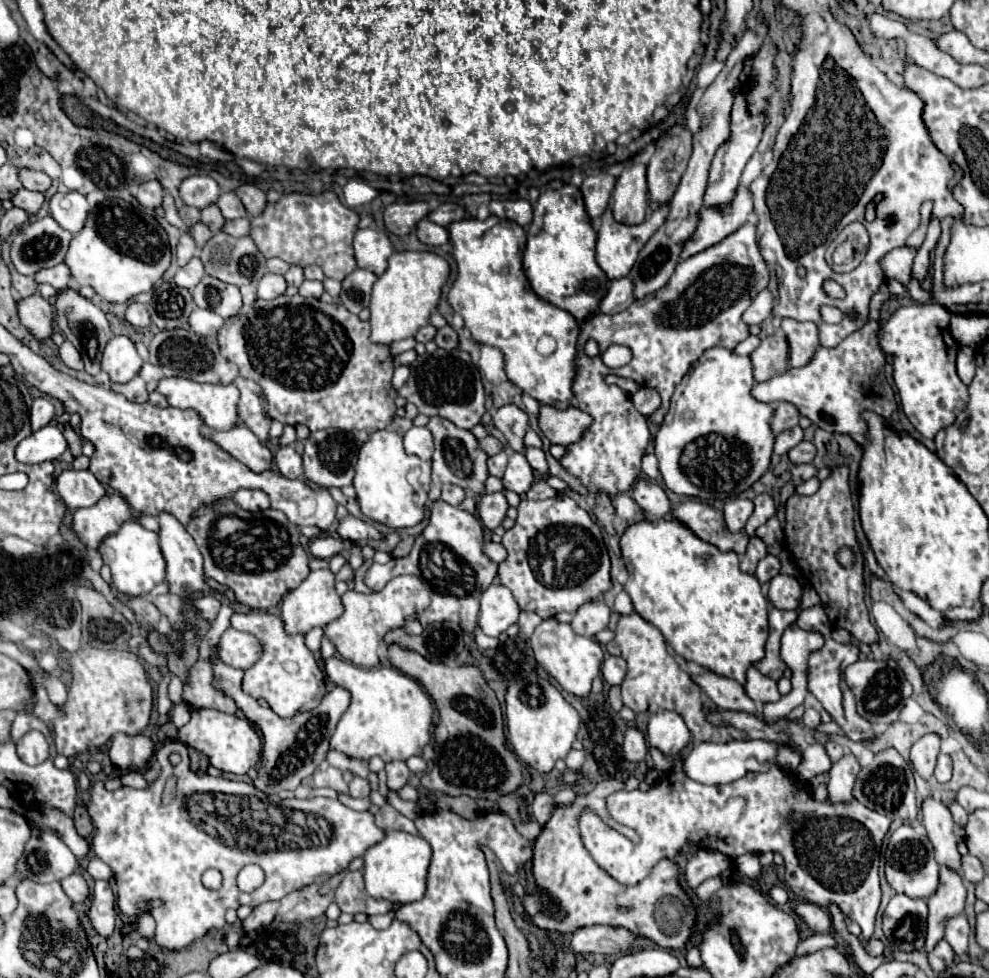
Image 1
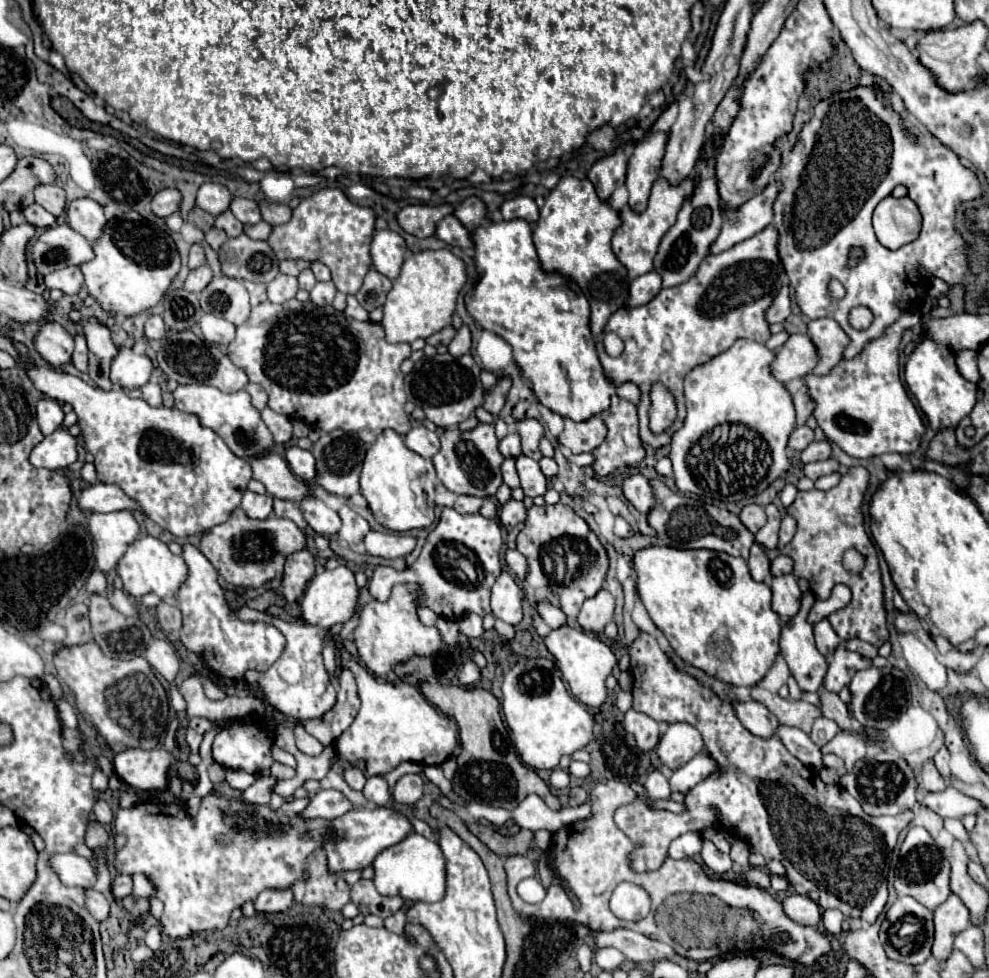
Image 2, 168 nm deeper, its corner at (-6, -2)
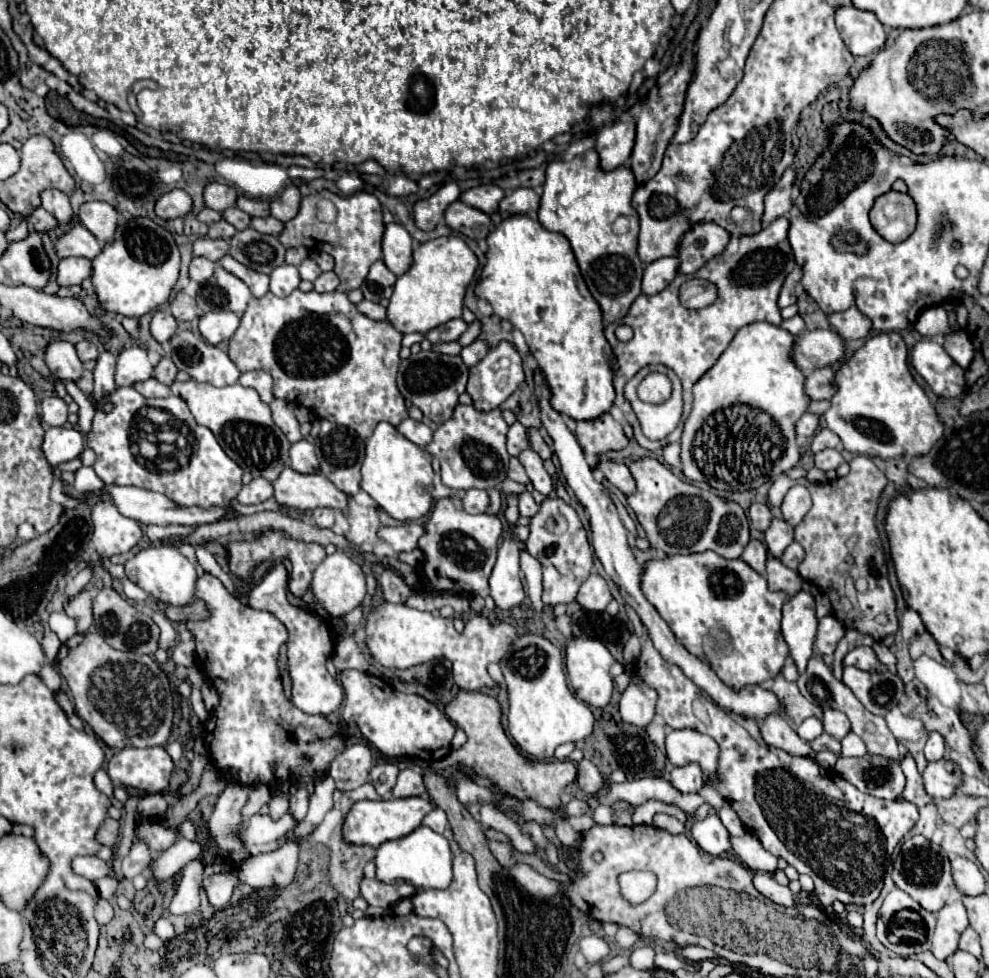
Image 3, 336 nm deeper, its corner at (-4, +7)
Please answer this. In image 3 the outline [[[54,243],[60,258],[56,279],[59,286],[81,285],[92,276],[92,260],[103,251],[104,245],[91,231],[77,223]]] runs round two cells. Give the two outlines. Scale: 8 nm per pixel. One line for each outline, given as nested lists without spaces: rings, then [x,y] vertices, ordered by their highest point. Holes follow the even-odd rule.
[[[77,223],[70,232],[59,237],[55,242],[58,258],[82,257],[94,260],[103,251],[104,245],[93,236],[91,231]]]
[[[67,257],[60,259],[57,267],[57,282],[59,286],[75,286],[92,276],[92,261],[82,257]]]

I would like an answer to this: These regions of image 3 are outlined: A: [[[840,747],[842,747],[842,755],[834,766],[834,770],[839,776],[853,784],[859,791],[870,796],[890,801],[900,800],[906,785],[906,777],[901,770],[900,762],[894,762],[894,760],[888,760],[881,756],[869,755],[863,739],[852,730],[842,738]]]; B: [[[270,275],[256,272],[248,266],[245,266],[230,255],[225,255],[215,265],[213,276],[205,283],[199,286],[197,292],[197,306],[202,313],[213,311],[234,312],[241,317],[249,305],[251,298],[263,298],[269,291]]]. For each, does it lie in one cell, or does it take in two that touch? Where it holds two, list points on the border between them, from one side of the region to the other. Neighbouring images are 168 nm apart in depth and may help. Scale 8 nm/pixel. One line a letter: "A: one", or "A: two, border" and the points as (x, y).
A: two, border (868, 753), (860, 757), (841, 756)
B: two, border (218, 262), (230, 273), (236, 275), (248, 287), (253, 296)

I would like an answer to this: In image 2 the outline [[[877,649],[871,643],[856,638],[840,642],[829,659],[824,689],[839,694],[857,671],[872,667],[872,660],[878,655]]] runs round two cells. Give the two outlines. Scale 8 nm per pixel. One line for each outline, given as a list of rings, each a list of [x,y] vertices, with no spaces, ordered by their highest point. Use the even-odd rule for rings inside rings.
[[[849,639],[844,642],[845,648],[849,649],[849,651],[857,652],[863,657],[873,660],[874,657],[877,657],[877,647],[871,645],[871,643],[866,643],[865,641],[861,641],[861,639]]]
[[[840,642],[829,659],[827,674],[824,678],[824,689],[833,693],[841,691],[853,679],[855,673],[862,669],[872,667],[872,660],[863,657],[857,652],[845,648]]]

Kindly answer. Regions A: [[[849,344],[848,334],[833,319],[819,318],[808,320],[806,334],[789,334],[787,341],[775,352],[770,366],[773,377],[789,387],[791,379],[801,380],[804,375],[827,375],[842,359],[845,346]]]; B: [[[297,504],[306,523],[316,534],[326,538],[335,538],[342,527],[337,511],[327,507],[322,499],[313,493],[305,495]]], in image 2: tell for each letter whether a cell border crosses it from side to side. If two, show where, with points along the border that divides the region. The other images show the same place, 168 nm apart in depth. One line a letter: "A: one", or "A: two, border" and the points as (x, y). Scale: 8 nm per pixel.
A: two, border (806, 333), (814, 346), (817, 356), (816, 363), (811, 370), (812, 372)
B: one

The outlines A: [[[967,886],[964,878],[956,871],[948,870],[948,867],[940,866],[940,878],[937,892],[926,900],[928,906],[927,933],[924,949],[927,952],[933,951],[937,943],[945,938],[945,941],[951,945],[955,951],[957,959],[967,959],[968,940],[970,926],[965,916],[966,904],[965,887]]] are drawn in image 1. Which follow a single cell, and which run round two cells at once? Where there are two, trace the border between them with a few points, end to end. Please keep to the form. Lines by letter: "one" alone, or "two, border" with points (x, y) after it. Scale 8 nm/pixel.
A: two, border (963, 914), (950, 917), (945, 922), (944, 937)

